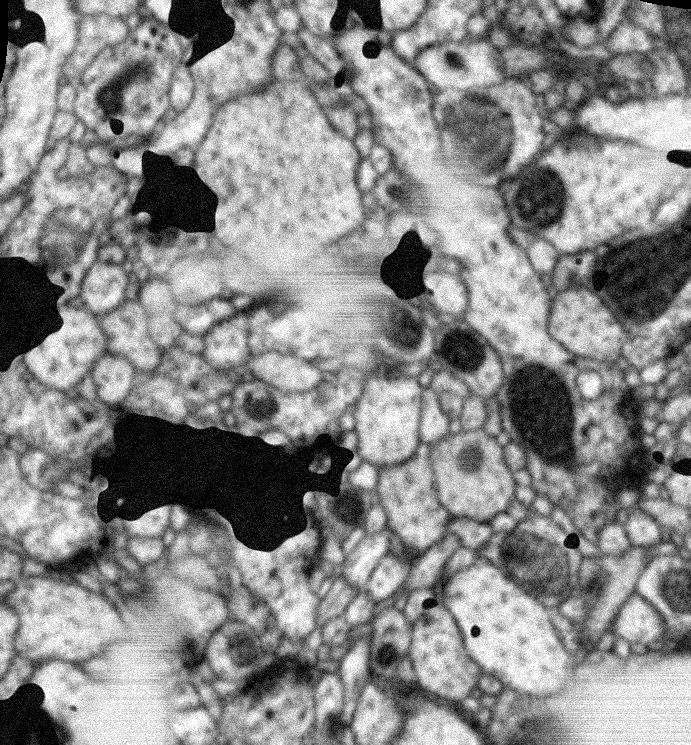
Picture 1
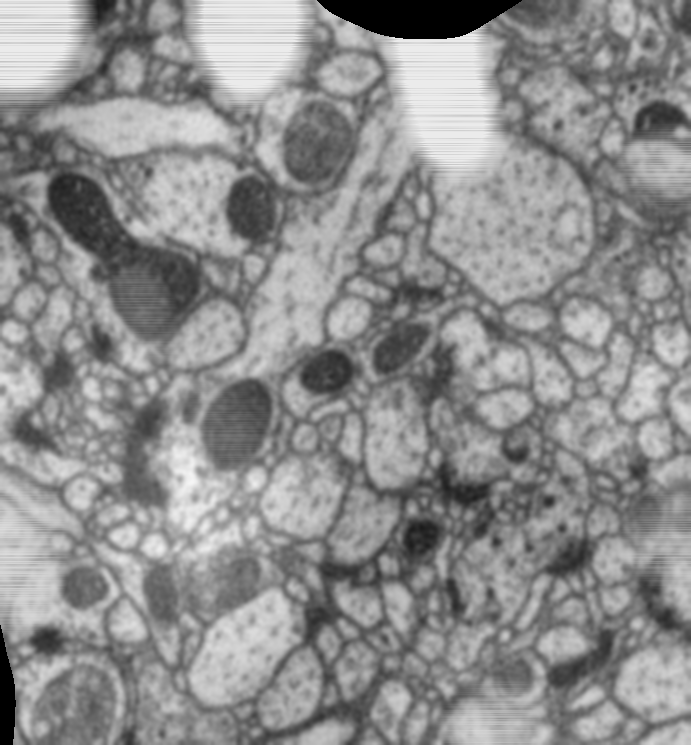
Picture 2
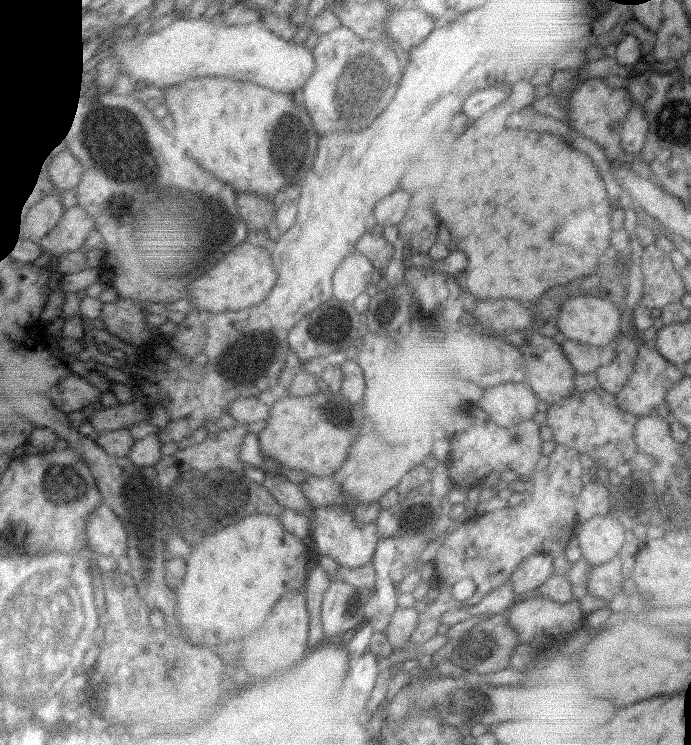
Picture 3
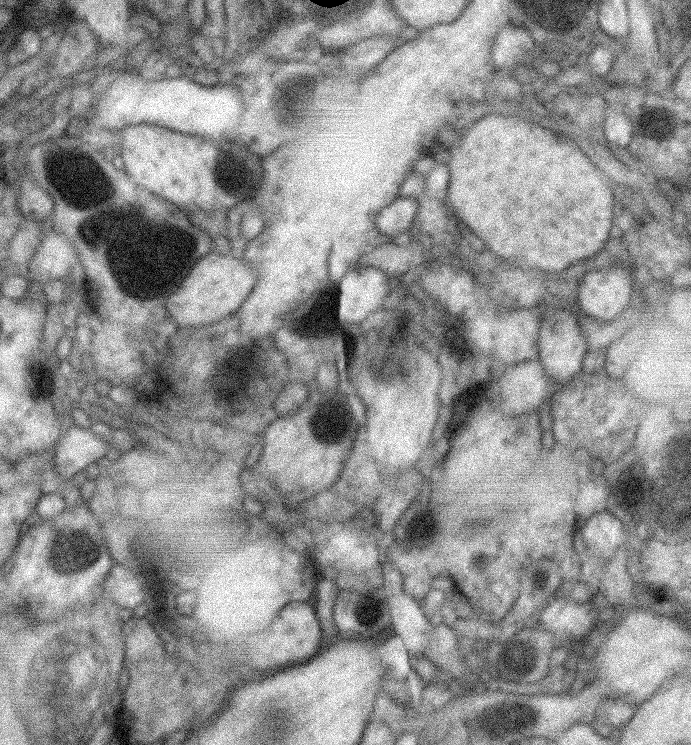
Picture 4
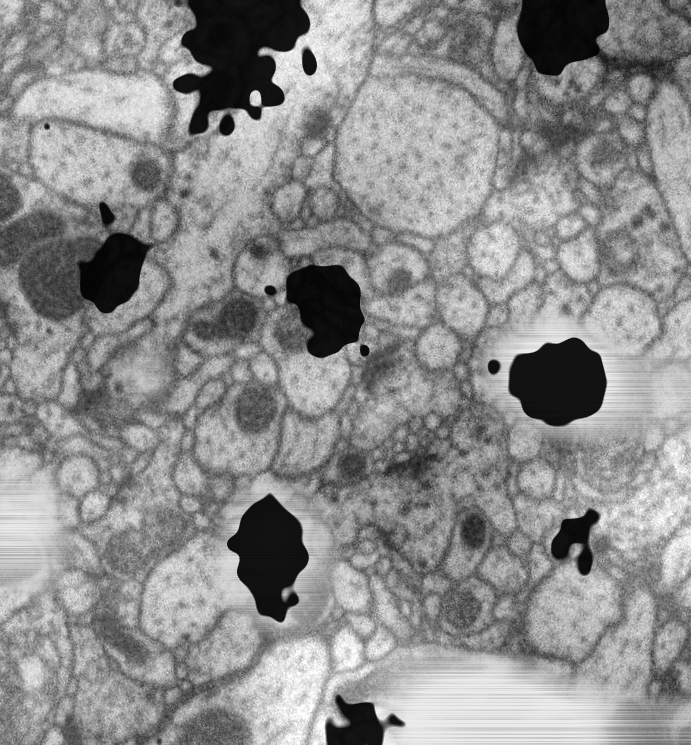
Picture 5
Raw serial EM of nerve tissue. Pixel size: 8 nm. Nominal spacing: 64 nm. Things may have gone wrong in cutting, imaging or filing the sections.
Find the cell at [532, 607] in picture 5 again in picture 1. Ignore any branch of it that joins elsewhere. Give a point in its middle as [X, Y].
[59, 619]

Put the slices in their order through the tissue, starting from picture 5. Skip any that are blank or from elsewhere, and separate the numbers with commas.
5, 4, 3, 2, 1

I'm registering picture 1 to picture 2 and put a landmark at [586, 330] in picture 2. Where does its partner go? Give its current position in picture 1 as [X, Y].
[192, 286]

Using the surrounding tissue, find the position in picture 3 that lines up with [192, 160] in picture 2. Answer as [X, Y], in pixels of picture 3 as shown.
[242, 86]

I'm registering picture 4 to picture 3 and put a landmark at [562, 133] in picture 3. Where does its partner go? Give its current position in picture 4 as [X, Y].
[549, 128]

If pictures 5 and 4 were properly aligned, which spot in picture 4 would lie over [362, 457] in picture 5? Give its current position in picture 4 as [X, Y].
[439, 511]

